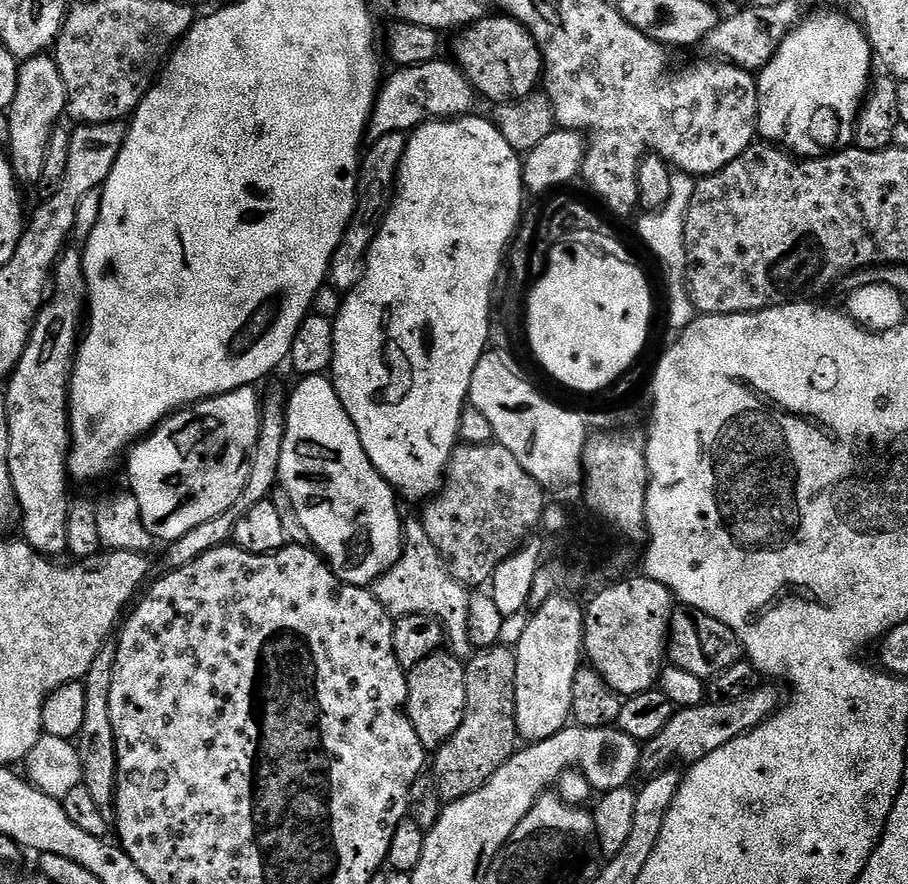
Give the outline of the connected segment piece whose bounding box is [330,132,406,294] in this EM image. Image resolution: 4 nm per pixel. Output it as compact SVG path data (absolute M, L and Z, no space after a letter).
M395 132L384 136L371 145L372 149L365 151L360 166L360 184L356 187L356 213L352 215L352 223L347 234L342 238L338 250L334 250L330 284L337 292L347 294L358 282L362 282L362 274L368 265L368 251L374 238L380 233L380 225L384 223L384 215L392 202L396 173L400 170L400 159L406 147L405 133Z

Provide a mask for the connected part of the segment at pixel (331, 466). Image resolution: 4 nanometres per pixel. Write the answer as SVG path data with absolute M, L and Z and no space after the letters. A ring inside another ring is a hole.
M321 374L303 377L299 382L301 384L288 396L288 421L286 422L286 438L282 442L280 484L286 490L286 494L290 494L290 502L294 502L294 510L298 510L298 518L302 521L306 534L310 534L311 547L324 557L325 564L332 569L335 576L347 584L371 586L380 575L389 571L398 562L403 552L403 519L402 513L400 514L399 506L401 507L401 505L398 503L398 493L395 488L388 485L386 478L382 478L382 474L378 474L374 462L370 462L370 458L366 458L366 450L362 450L362 438L358 438L358 430L354 426L350 414L346 414L346 406L342 406L331 379L327 375Z

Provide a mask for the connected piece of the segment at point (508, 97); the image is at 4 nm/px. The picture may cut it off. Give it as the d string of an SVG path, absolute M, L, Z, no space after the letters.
M503 14L485 15L469 28L455 33L451 55L466 74L466 78L481 97L493 105L514 102L532 95L541 87L544 75L544 55L538 42L519 22Z

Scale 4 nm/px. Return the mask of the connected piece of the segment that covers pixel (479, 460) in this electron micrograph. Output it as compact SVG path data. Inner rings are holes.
M461 443L452 452L439 492L427 501L423 524L442 562L460 584L487 585L494 570L541 527L544 496L545 489L522 470L522 462L506 446Z

